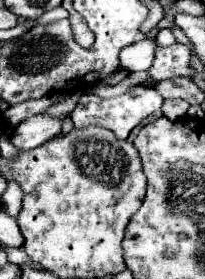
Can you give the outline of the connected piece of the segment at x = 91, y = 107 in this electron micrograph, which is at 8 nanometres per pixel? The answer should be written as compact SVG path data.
M143 85L131 87L127 93L123 93L119 97L109 97L109 99L103 99L99 95L93 95L93 93L83 93L81 99L77 101L75 111L71 113L71 119L73 119L73 125L75 127L85 129L89 125L99 125L99 127L105 127L105 129L113 131L119 139L125 141L129 137L131 129L137 127L153 111L161 109L161 105L163 105L163 97L159 93L155 93L153 89L143 87Z

